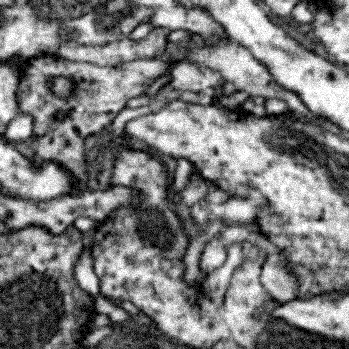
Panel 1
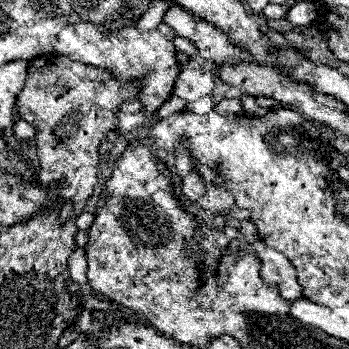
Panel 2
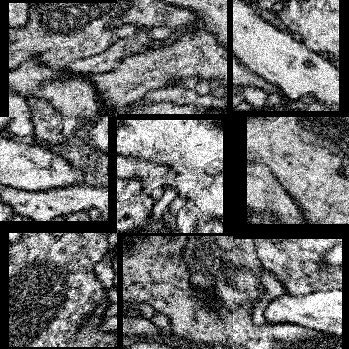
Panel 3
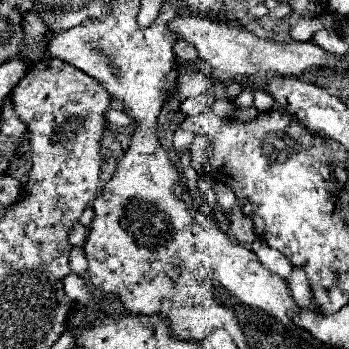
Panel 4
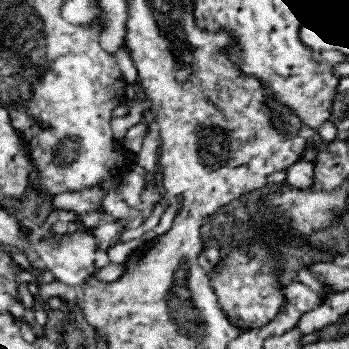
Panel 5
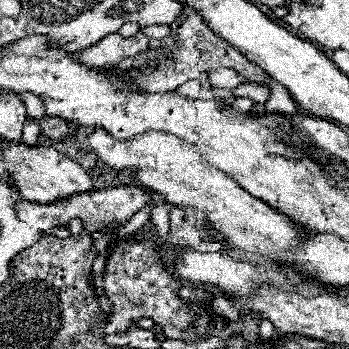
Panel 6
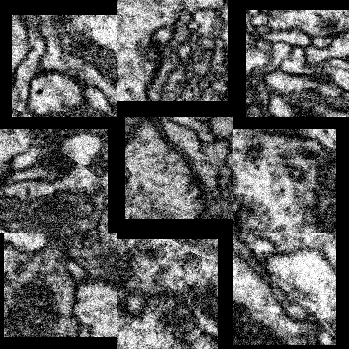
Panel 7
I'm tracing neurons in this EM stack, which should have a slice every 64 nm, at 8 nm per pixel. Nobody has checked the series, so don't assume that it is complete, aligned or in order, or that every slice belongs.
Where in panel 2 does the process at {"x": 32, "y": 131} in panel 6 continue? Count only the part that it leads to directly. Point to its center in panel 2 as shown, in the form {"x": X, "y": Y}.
{"x": 24, "y": 131}

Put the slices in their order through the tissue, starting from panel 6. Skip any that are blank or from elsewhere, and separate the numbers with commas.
6, 3, 1, 2, 4, 5, 7

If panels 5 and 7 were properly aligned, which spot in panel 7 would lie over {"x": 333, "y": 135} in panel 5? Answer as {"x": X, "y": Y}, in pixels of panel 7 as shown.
{"x": 75, "y": 279}

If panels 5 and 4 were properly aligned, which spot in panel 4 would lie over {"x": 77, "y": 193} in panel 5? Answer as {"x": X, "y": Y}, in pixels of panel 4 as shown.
{"x": 244, "y": 122}

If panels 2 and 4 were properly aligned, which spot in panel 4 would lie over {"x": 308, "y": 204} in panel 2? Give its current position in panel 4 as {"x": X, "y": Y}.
{"x": 307, "y": 202}

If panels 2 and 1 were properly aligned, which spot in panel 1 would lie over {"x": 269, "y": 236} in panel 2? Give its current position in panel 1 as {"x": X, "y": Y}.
{"x": 276, "y": 231}

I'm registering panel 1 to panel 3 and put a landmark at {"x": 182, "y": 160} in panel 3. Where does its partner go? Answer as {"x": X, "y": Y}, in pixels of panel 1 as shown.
{"x": 205, "y": 153}

